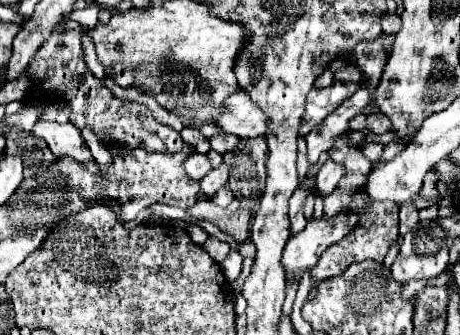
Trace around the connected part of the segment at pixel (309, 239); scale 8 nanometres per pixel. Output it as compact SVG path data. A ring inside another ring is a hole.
M346 204L346 208L342 208L342 212L338 212L330 220L328 218L310 220L300 234L288 240L282 258L282 264L286 268L286 278L300 280L304 270L318 264L318 258L328 246L340 242L348 232L352 232L352 228L356 228L358 220L360 216L358 212L352 210L350 204Z

